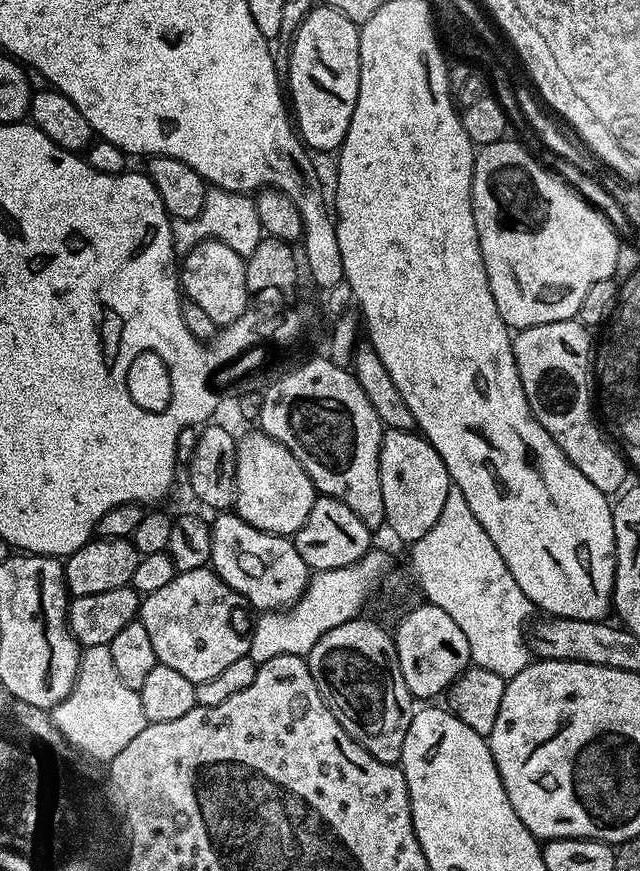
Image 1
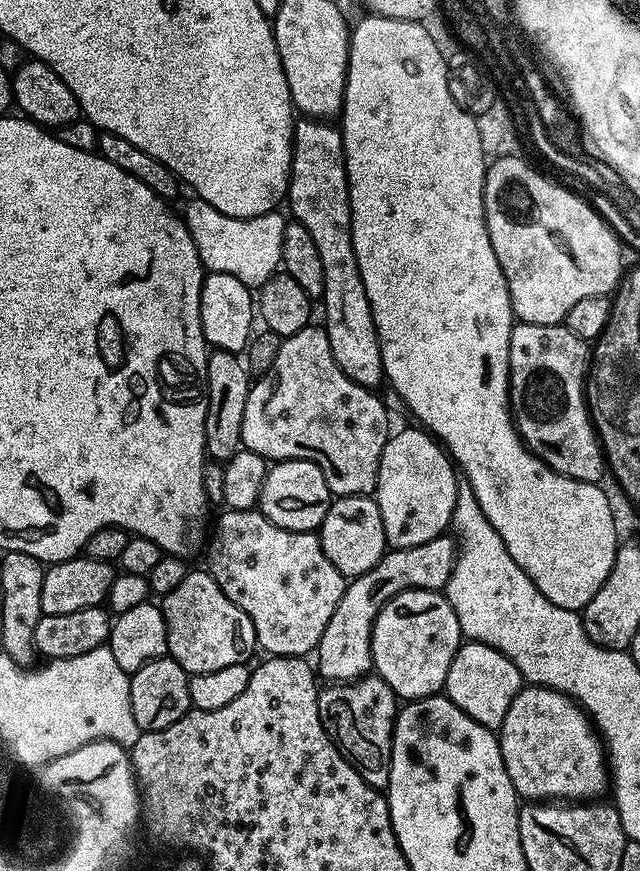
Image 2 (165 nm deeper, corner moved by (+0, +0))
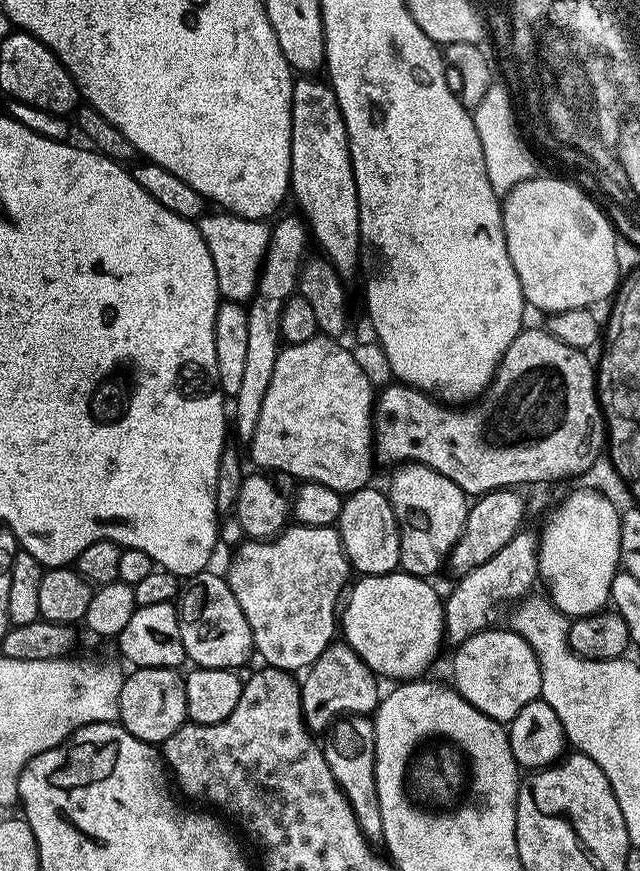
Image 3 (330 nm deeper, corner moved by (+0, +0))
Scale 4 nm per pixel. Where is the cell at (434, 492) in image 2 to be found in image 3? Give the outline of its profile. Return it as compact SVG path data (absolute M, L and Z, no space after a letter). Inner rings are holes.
M405 464L397 467L392 476L392 481L386 487L388 501L396 515L400 527L400 566L399 571L408 572L411 576L432 578L432 575L441 567L447 565L448 556L464 533L468 521L469 497L446 474L438 474L438 470L430 470L430 466L421 464Z

